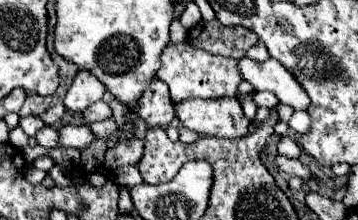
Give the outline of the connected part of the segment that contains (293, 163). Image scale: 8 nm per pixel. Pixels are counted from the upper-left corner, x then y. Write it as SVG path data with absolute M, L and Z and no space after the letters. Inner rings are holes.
M277 154L277 156L275 156L275 164L277 164L277 168L279 168L281 172L285 172L285 174L289 174L289 176L299 176L299 178L303 178L305 182L313 176L313 174L309 172L309 168L303 166L299 160L289 158L289 156L283 156L283 154Z

